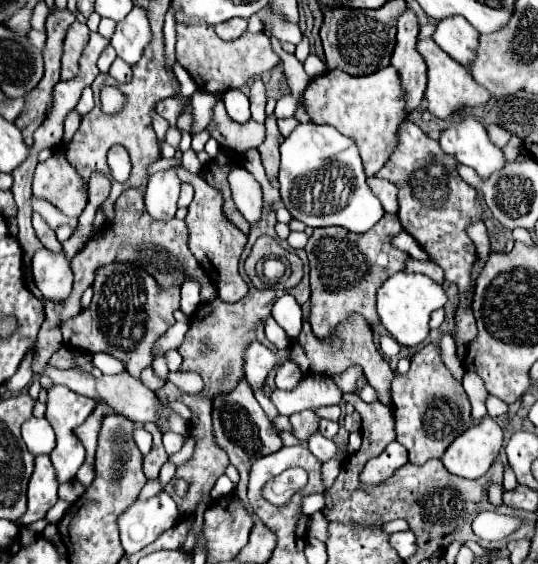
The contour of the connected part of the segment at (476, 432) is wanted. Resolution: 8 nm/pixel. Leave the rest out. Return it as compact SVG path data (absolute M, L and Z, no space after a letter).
M483 417L477 425L469 427L463 435L459 435L447 447L441 461L443 461L445 469L451 471L453 475L459 475L459 477L465 477L465 479L479 479L481 475L487 473L487 469L491 467L491 463L499 455L501 445L503 445L503 429L491 417Z

